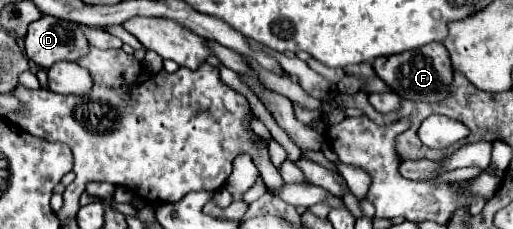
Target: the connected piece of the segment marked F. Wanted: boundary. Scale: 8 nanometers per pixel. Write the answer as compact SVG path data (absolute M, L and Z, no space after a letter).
M432 42L416 50L408 50L402 54L392 54L386 58L374 60L376 74L402 98L408 100L422 100L422 102L440 102L450 94L450 80L452 80L452 64L448 52L442 44Z

